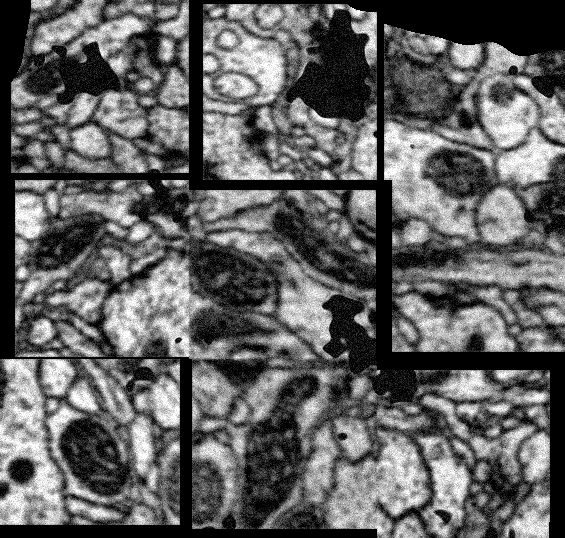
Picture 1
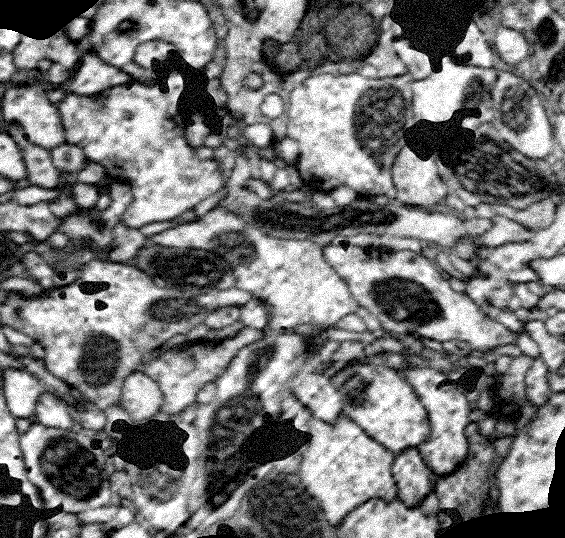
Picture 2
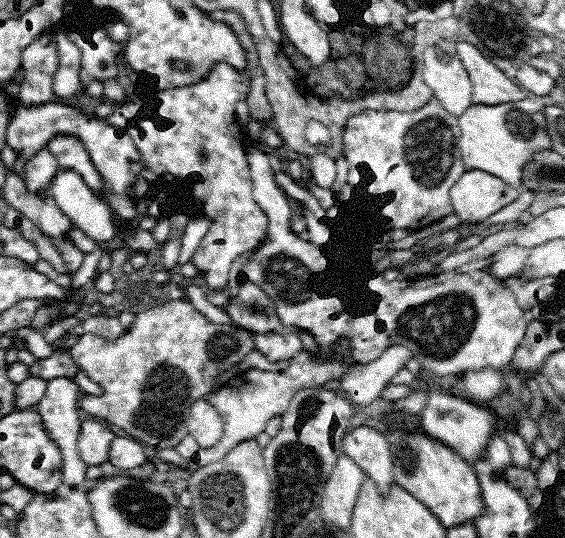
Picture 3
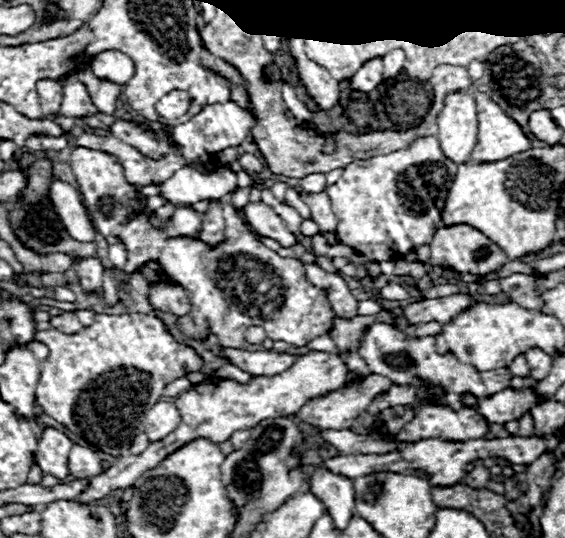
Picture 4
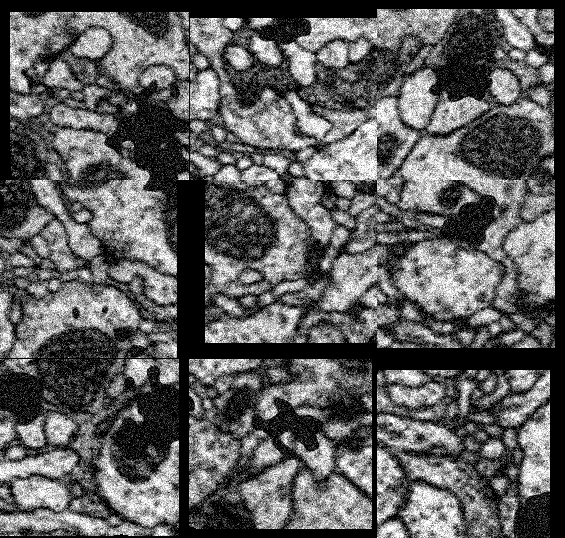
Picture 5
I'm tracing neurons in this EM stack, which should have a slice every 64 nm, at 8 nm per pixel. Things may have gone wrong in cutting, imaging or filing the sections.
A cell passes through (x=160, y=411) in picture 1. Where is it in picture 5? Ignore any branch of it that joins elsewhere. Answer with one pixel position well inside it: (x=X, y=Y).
(x=139, y=370)

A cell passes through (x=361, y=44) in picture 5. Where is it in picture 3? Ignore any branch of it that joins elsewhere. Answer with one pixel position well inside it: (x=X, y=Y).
(x=380, y=11)

